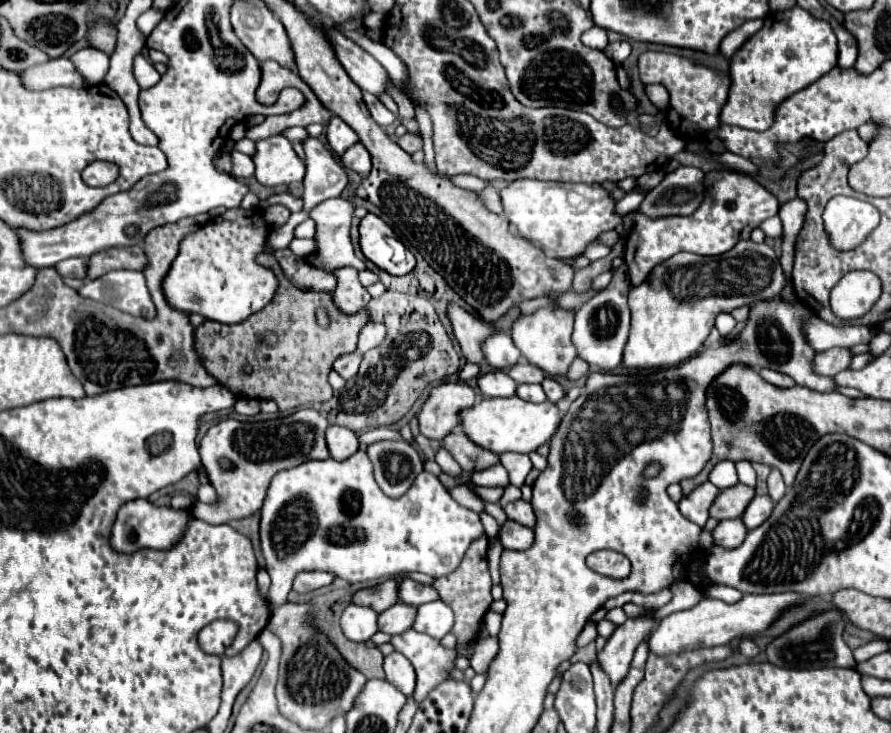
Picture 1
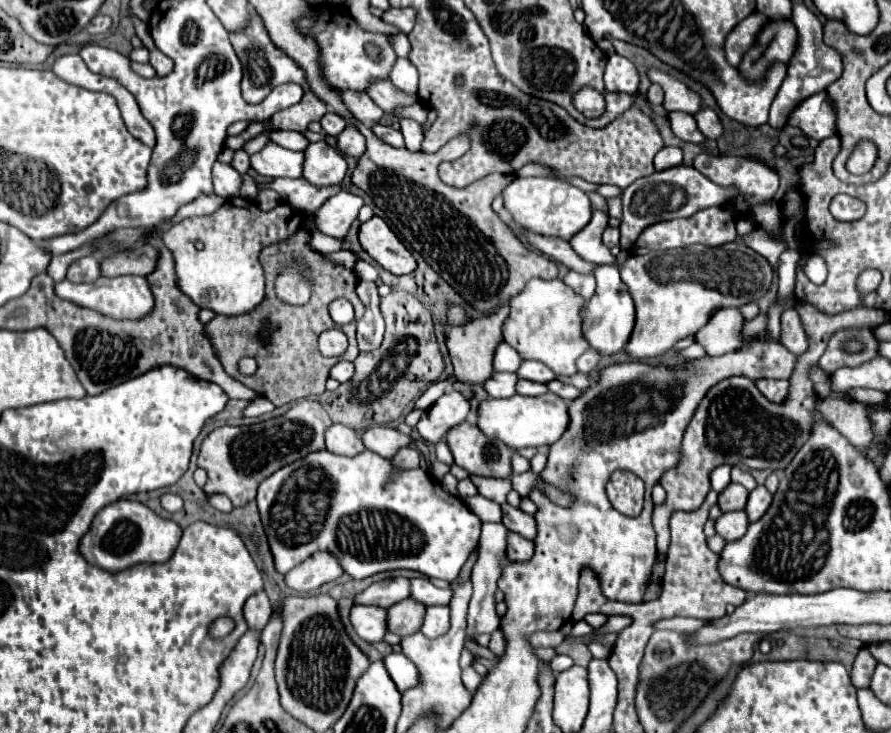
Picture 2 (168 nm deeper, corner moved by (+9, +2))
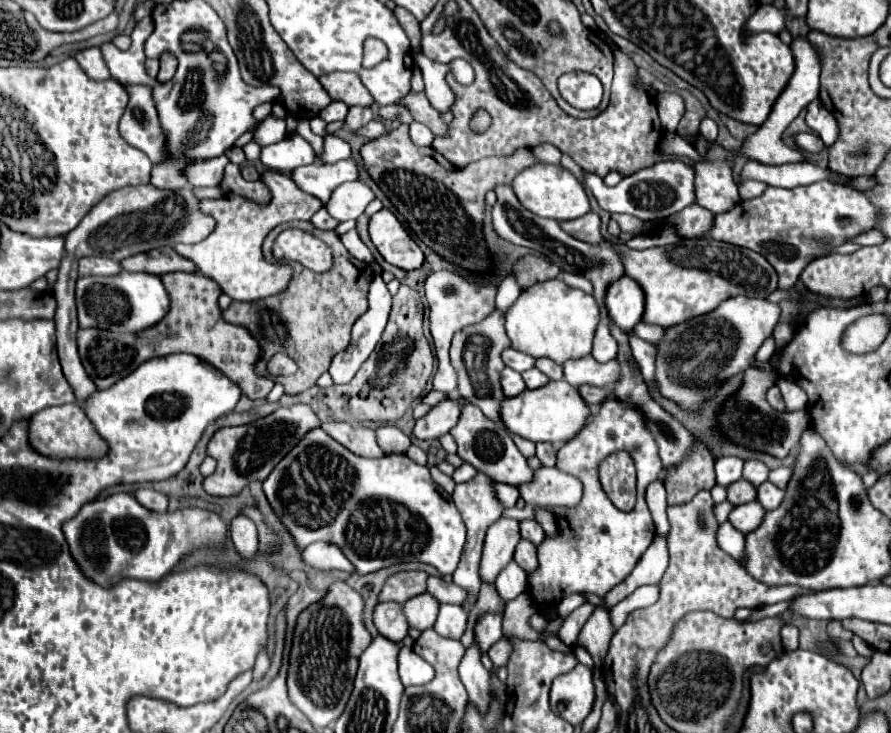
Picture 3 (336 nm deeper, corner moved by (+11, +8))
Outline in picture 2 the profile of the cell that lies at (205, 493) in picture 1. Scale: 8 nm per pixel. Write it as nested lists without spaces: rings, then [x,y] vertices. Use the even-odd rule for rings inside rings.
[[[207,494],[207,500],[213,508],[221,510],[221,512],[231,512],[233,506],[231,506],[231,500],[225,496],[225,494]]]

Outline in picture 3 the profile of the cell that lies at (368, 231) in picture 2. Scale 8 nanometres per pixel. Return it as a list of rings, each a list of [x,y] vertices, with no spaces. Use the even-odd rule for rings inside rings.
[[[383,208],[381,212],[371,216],[369,234],[371,242],[389,264],[403,270],[421,268],[425,260],[423,250],[411,240],[405,226],[389,208]]]

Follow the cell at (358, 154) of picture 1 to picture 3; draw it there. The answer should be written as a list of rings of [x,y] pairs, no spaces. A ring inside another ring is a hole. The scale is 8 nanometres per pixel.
[[[353,106],[349,108],[349,114],[345,118],[345,128],[355,132],[357,128],[365,126],[369,120],[373,120],[373,110],[371,108],[361,108],[361,106]]]

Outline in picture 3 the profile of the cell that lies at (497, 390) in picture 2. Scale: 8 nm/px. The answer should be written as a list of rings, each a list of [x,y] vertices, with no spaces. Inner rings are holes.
[[[511,368],[503,370],[503,374],[501,374],[501,386],[503,386],[505,396],[509,396],[509,398],[521,394],[527,388],[525,382],[523,382],[523,378],[521,378],[521,374],[515,372],[515,370],[511,370]]]

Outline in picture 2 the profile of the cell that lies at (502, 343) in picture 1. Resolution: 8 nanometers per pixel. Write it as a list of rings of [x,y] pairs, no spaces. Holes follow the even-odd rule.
[[[501,342],[497,346],[497,352],[493,356],[493,368],[497,372],[517,372],[521,362],[521,356],[507,342]]]

